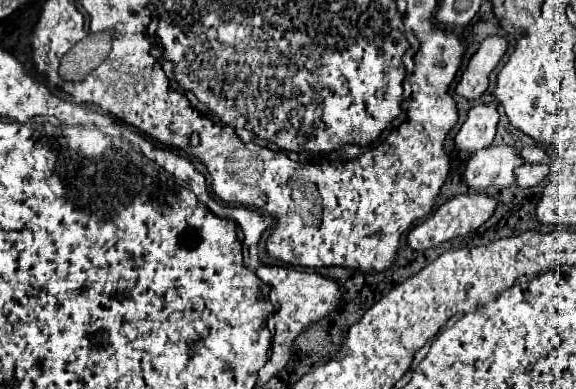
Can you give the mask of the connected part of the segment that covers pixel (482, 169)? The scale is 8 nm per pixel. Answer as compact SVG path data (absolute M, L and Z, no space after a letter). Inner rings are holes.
M497 146L497 148L483 148L477 150L465 170L465 178L471 190L487 190L487 188L509 188L515 184L513 170L521 166L523 160L511 146Z

